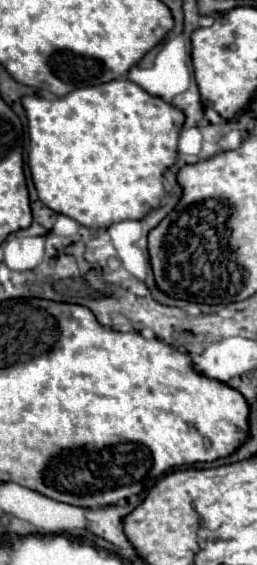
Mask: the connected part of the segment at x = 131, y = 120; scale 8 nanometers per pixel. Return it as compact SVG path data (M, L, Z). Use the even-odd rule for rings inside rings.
M114 79L94 87L80 87L64 97L22 97L28 117L28 167L38 199L52 211L76 219L90 229L106 229L124 219L142 219L160 205L164 195L162 173L174 165L178 155L178 133L184 113L174 105L146 93L128 79Z

